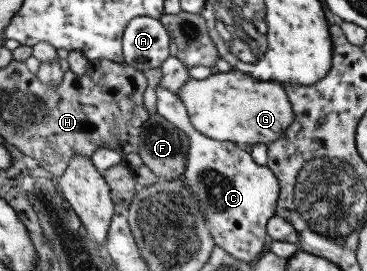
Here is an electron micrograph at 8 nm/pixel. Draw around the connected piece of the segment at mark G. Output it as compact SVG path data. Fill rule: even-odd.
M239 70L216 72L202 80L189 78L177 92L191 126L207 138L248 144L267 145L279 140L293 122L293 112L280 83L263 82Z

